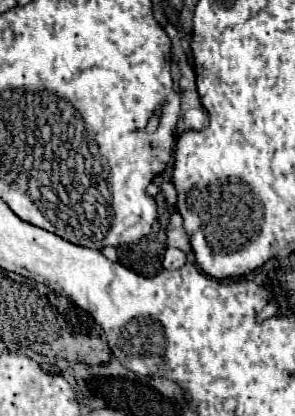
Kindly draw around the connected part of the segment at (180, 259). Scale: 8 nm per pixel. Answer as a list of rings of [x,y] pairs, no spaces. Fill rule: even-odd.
[[[169,247],[165,251],[165,259],[163,259],[163,267],[165,269],[179,269],[187,263],[187,253],[181,251],[181,249],[175,249],[175,247]]]

